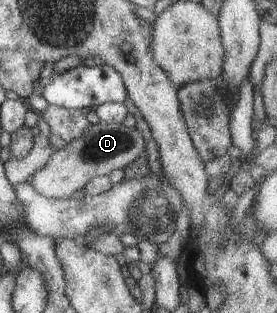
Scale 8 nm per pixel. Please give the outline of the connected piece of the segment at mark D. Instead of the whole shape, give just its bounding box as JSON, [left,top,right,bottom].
[28,120,144,198]

